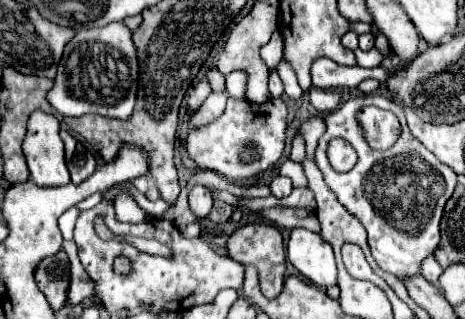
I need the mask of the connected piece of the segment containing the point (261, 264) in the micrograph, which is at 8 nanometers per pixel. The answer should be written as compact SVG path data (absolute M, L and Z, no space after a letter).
M268 222L262 224L246 224L240 226L230 238L228 238L228 254L238 260L240 264L256 266L258 276L260 276L260 288L266 298L276 298L282 290L284 282L284 272L286 272L286 252L282 244L282 234L280 230Z

